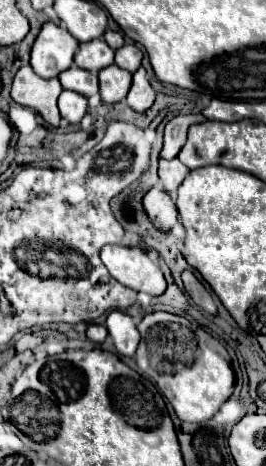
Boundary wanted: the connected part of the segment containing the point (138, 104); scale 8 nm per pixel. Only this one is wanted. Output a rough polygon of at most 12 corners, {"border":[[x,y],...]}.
{"border":[[143,67],[133,73],[125,101],[135,113],[153,105],[153,91]]}

